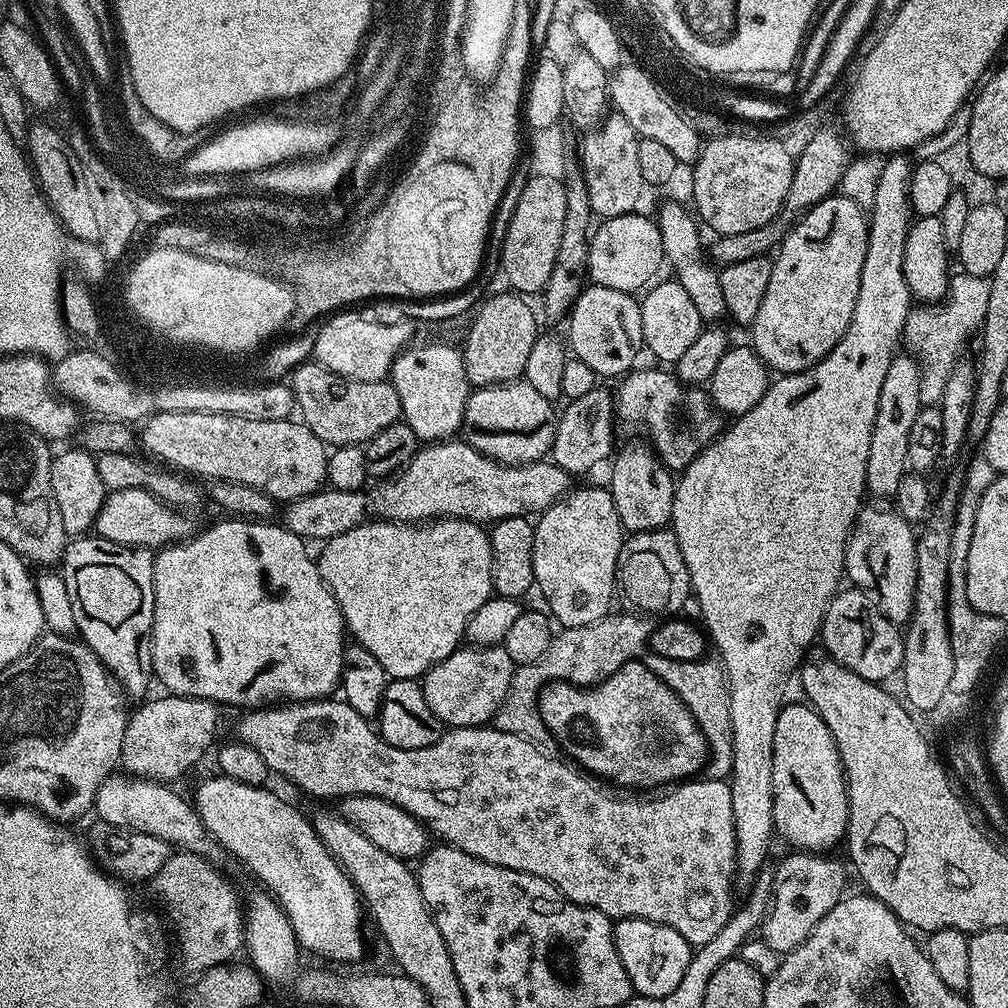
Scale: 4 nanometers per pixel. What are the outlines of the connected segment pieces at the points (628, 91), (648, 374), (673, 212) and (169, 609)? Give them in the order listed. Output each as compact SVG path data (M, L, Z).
M637 64L621 65L609 79L609 99L613 109L626 118L641 138L654 138L669 147L677 163L695 163L702 147L702 138L684 117L669 106L659 83Z
M640 366L627 373L619 381L620 389L615 389L614 408L621 421L641 420L648 427L647 439L661 462L673 473L680 474L720 435L722 416L703 387L683 384L671 371L660 368Z
M668 200L661 206L660 213L655 213L654 219L662 234L664 259L669 265L672 263L676 267L674 279L682 286L682 290L686 290L686 294L690 294L690 299L694 301L701 321L720 322L723 321L720 319L725 319L727 313L720 273L717 265L706 258L706 244L700 241L702 228L697 217L689 209L688 212L678 201Z
M224 518L221 524L216 524L213 528L208 528L205 532L197 531L191 538L174 544L169 544L157 551L154 556L154 622L152 623L152 671L157 681L161 680L165 684L167 691L173 696L197 696L203 700L214 700L217 705L224 704L250 704L246 706L264 706L269 702L303 702L305 700L322 700L333 695L332 692L341 687L340 675L344 665L344 649L346 647L346 629L344 627L344 616L340 613L340 604L334 598L334 594L329 590L327 582L322 578L319 563L315 559L308 557L305 541L294 535L289 528L281 526L279 523L257 522L247 518Z

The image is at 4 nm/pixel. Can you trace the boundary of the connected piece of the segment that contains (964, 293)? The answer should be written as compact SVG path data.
M957 271L948 281L948 293L943 300L931 306L913 306L908 309L908 317L904 323L903 339L920 347L918 360L922 365L925 377L933 376L936 382L943 381L952 373L955 364L961 363L964 347L968 339L975 337L981 331L986 302L990 302L990 286L983 276L966 274Z

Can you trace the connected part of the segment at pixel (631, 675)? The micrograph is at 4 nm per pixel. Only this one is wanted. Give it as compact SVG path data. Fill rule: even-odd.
M637 658L632 660L632 666L624 664L617 672L610 674L610 678L587 690L564 680L551 680L536 695L536 709L550 734L557 738L562 738L562 730L573 727L572 720L585 720L596 735L591 745L600 754L600 760L596 762L606 764L606 770L600 770L599 779L604 782L613 780L621 789L632 790L630 776L632 772L638 772L642 754L648 754L656 742L662 742L660 734L664 724L672 722L678 710L685 712L688 707L677 698L674 690L670 690L670 686L666 686L666 682L659 680L648 669L643 659Z

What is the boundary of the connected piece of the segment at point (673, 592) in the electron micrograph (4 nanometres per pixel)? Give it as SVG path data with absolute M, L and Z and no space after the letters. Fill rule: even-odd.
M655 528L649 532L633 532L625 539L618 554L618 566L616 567L616 579L619 591L633 604L633 609L641 613L668 612L664 614L676 614L684 603L690 600L690 581L686 562L682 558L682 550L678 546L678 538L668 528Z

